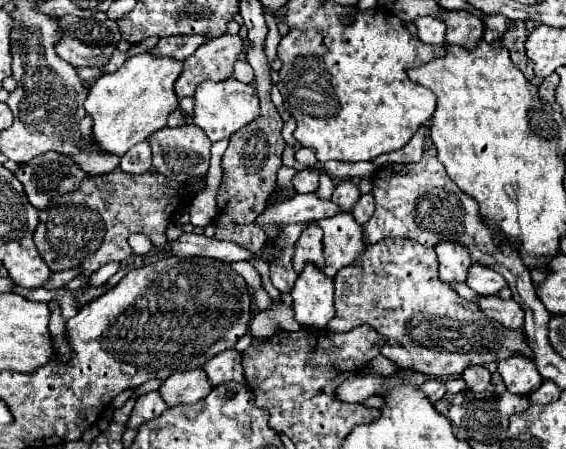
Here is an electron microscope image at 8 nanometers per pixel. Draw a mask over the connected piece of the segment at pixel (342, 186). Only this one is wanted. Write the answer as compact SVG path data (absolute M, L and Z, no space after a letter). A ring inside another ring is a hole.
M342 181L336 185L336 189L332 193L332 203L338 203L338 207L342 207L342 211L352 211L358 197L360 197L358 187L352 185L350 181Z

